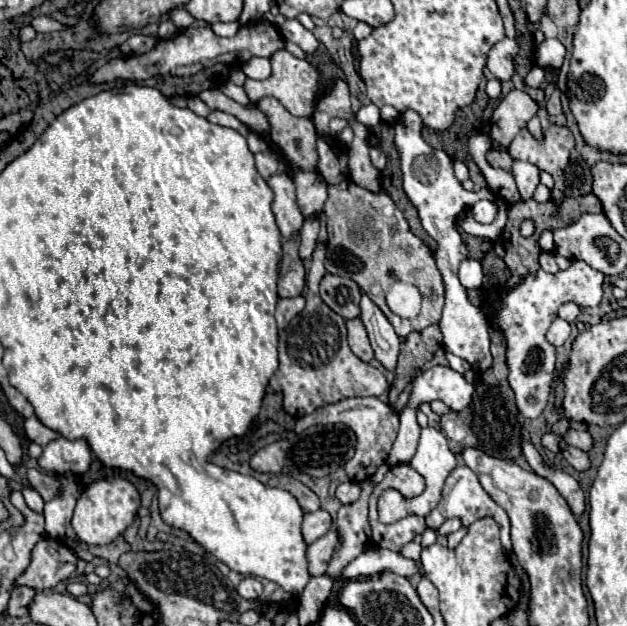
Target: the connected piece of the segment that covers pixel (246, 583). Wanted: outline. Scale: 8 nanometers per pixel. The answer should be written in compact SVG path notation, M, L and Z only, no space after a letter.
M246 577L246 579L242 579L240 581L240 585L236 587L236 591L238 591L238 595L242 597L242 599L258 599L260 595L262 595L262 587L254 587L254 577Z

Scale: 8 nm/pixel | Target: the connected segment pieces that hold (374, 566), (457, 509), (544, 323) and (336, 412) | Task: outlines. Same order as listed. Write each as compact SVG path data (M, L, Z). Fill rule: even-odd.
M374 545L374 549L370 547L360 557L350 561L342 569L338 579L350 579L348 575L352 575L352 579L374 577L374 575L380 575L384 571L392 571L392 573L402 575L402 577L410 577L410 575L414 575L418 571L418 567L416 567L414 561L402 557L400 553Z
M462 463L448 475L448 479L446 479L446 483L444 483L444 489L442 489L442 499L440 499L440 503L436 505L436 509L426 515L426 525L428 525L430 529L438 529L438 527L440 527L446 519L450 519L450 517L460 517L464 527L472 525L472 523L478 521L478 519L492 517L492 519L498 523L498 527L500 527L500 537L502 537L504 549L506 549L508 553L512 551L512 543L510 543L510 519L508 519L506 511L504 511L500 505L494 503L494 499L482 489L482 485L480 485L478 477L474 475L474 471L470 471L470 469L468 469L466 465L462 465Z
M572 261L568 269L558 271L556 275L538 269L536 273L526 275L522 283L510 291L504 287L482 289L482 307L490 307L490 317L508 343L508 383L516 395L516 407L524 417L536 419L544 411L550 397L550 385L556 369L556 347L546 339L546 331L558 317L560 305L568 301L574 301L580 307L598 305L604 295L604 279L606 275L592 269L588 263Z
M378 397L342 399L342 401L334 403L334 405L320 407L314 413L296 419L294 430L296 433L301 434L310 425L326 425L326 423L344 423L356 433L356 439L358 439L356 455L344 465L344 471L352 481L358 481L358 483L370 479L376 473L376 469L382 463L386 463L388 453L390 453L390 449L394 445L394 439L396 439L396 433L398 433L398 413L394 411L392 405L380 401Z

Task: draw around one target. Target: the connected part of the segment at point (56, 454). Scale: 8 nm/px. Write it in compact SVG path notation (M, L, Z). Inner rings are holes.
M64 437L50 441L38 459L38 465L50 475L60 475L66 471L82 475L90 467L90 463L92 451L88 441L86 439L70 441Z

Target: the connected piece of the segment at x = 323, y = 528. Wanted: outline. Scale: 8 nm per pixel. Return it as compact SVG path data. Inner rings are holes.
M318 509L318 511L306 513L306 515L304 515L304 523L302 523L302 533L304 533L306 543L308 543L308 545L314 543L314 541L320 539L330 527L332 527L332 519L330 519L330 513L328 513L328 511Z

